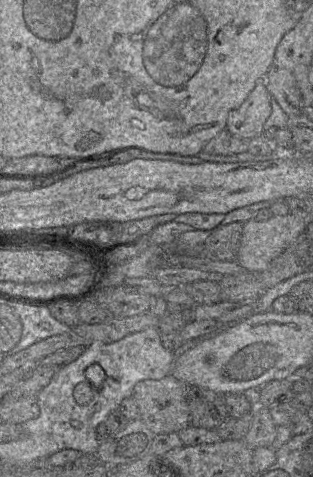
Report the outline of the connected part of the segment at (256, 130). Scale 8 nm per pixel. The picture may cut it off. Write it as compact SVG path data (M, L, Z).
M265 78L259 80L246 100L230 111L226 130L243 139L253 139L264 134L264 124L272 111L272 97Z

